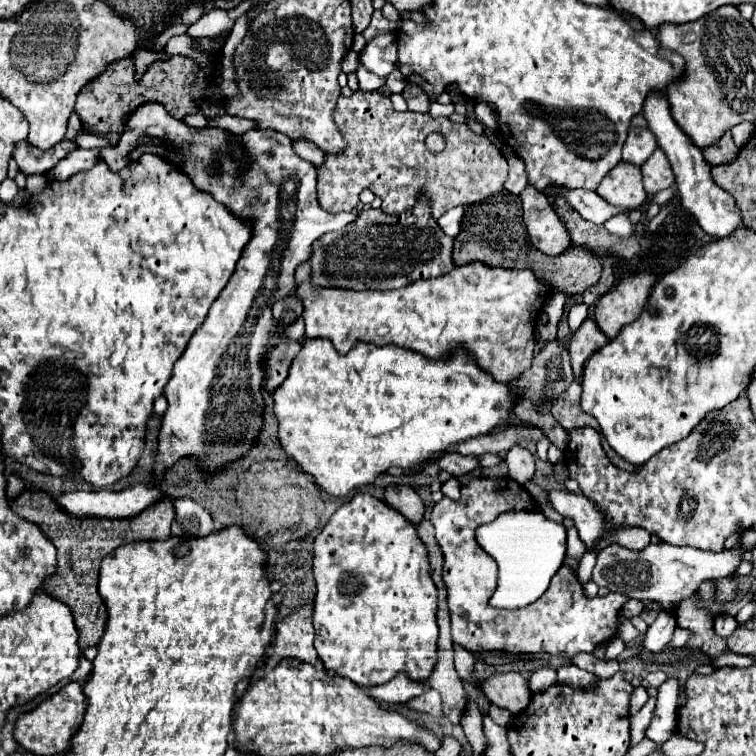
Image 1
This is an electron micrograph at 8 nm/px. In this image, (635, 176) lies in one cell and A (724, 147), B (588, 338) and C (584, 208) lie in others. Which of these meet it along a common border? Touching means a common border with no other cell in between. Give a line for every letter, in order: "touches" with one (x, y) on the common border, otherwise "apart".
A: apart
B: apart
C: touches (609, 203)

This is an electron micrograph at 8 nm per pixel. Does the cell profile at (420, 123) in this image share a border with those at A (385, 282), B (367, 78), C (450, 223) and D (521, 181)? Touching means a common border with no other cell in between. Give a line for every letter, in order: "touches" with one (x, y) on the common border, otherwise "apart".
A: touches (413, 205)
B: touches (367, 91)
C: touches (452, 208)
D: touches (508, 170)

